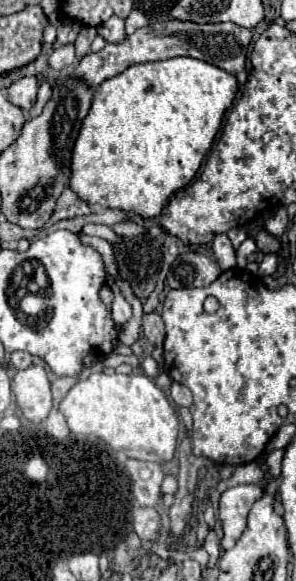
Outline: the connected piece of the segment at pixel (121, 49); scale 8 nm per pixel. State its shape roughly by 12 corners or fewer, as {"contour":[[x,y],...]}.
{"contour":[[154,21],[86,55],[96,89],[130,65],[178,55],[228,73],[246,65],[252,31],[234,23]]}

